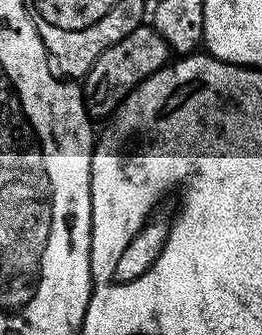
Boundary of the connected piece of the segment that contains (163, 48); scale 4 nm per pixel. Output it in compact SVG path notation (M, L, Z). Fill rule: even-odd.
M140 26L133 29L128 36L121 38L121 42L109 46L109 50L105 50L105 54L101 54L101 58L93 62L87 75L82 77L83 104L87 108L87 115L92 118L110 117L141 81L152 76L157 70L166 68L172 56L165 38L161 38L155 28Z

